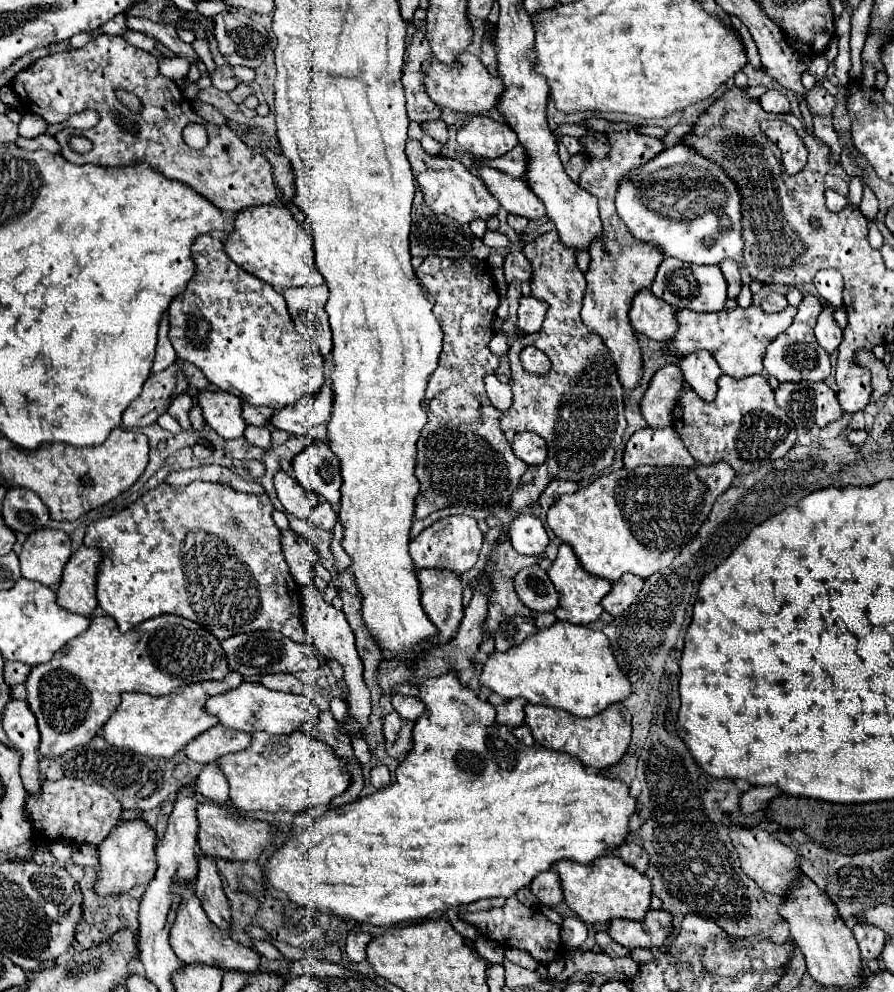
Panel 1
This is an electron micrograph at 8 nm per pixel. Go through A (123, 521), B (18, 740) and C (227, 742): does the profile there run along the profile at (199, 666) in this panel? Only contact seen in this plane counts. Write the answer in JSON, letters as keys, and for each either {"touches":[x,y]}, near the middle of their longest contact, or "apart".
{"A":{"touches":[159,616]},"B":{"touches":[37,724]},"C":"apart"}

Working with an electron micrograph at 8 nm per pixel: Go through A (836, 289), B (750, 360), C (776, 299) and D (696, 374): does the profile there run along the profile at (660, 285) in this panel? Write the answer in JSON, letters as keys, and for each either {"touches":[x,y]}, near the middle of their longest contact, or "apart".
{"A":"apart","B":{"touches":[699,312]},"C":"apart","D":"apart"}

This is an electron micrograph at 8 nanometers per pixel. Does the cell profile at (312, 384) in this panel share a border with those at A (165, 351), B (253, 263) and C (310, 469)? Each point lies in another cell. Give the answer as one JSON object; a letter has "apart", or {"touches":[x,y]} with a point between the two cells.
{"A":{"touches":[168,337]},"B":{"touches":[246,271]},"C":"apart"}

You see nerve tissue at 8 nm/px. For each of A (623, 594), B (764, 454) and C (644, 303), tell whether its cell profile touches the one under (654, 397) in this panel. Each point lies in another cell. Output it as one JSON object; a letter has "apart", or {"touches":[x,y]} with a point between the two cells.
{"A":"apart","B":{"touches":[677,401]},"C":"apart"}

